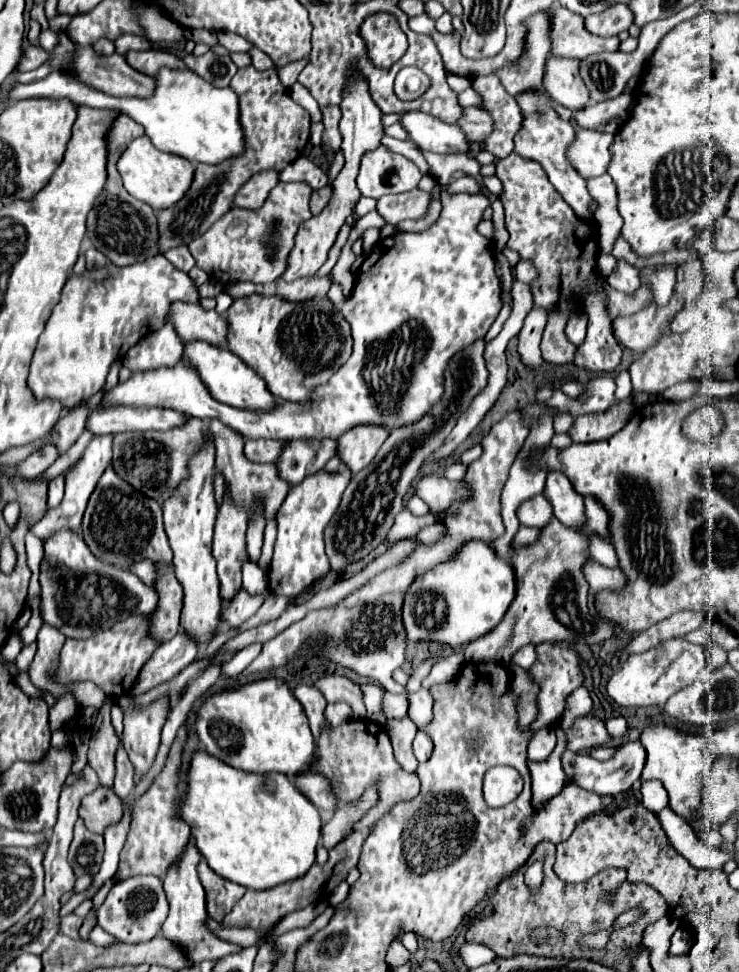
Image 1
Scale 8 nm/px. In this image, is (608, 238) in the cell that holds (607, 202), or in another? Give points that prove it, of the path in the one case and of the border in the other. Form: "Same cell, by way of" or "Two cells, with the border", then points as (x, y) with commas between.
Same cell, by way of (606, 220)

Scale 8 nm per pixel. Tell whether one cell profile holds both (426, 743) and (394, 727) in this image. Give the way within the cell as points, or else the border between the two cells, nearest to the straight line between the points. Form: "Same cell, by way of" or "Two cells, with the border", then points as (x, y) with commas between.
Two cells, with the border (419, 731), (412, 742), (412, 752), (414, 753), (414, 756), (417, 758), (417, 761), (419, 763)

